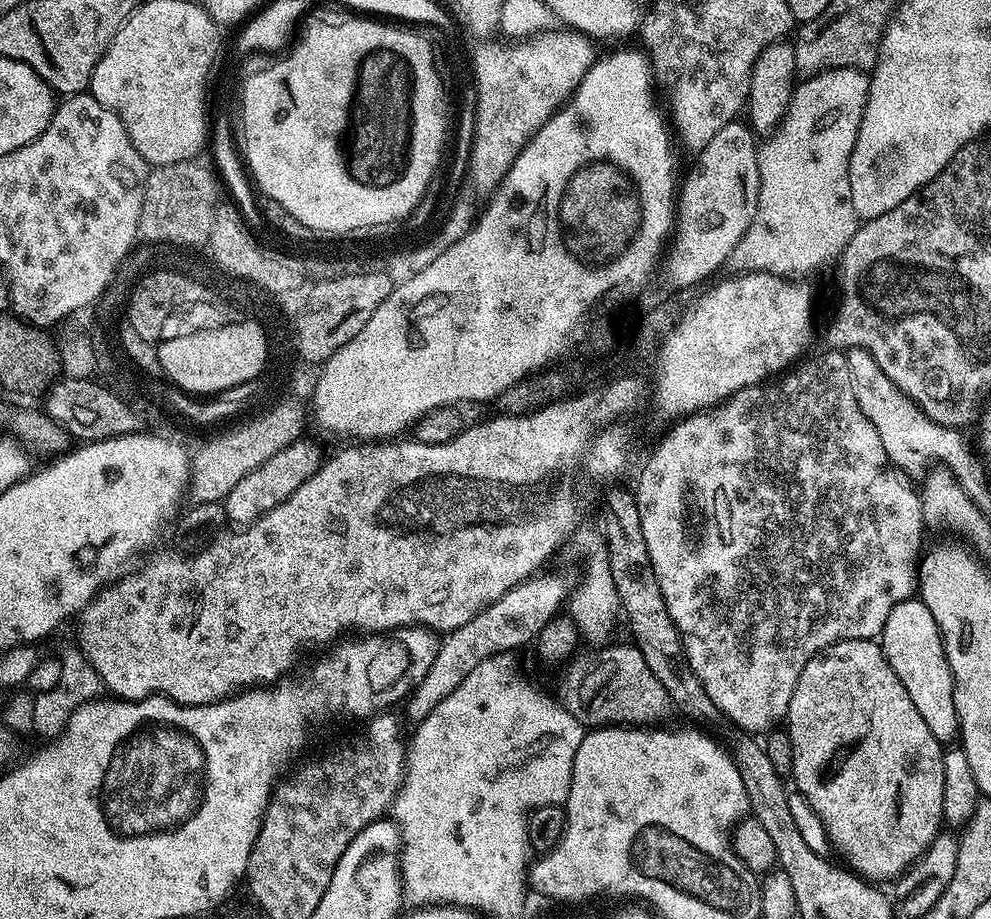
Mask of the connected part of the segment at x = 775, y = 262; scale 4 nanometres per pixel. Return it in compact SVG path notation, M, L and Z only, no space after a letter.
M835 68L829 72L820 72L817 76L807 77L803 81L804 85L797 87L792 93L792 100L788 104L788 109L784 114L784 119L780 121L778 127L767 137L768 140L763 145L759 145L756 162L758 164L758 174L760 175L760 193L756 199L756 213L752 215L748 229L736 246L732 253L728 256L727 267L732 267L731 271L736 274L745 272L769 272L775 276L787 276L789 278L800 278L804 272L812 272L819 264L824 264L828 259L839 257L846 245L850 242L850 238L856 232L858 227L858 217L856 211L852 209L852 199L850 198L850 174L848 167L850 166L850 154L854 150L854 142L858 138L858 130L862 122L862 114L864 107L868 101L868 81L869 77L858 71L856 68Z

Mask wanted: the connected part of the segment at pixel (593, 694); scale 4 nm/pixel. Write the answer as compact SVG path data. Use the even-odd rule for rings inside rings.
M613 643L599 649L592 669L585 674L572 668L564 680L563 707L589 729L609 726L660 726L670 713L666 686L650 674L650 666L631 643Z

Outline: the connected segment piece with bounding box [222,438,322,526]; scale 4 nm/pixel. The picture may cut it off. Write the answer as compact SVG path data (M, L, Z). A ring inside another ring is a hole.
M314 439L295 440L290 446L278 450L274 458L266 458L266 462L258 466L258 470L250 470L250 474L240 479L238 486L234 486L234 490L230 490L230 494L224 497L222 503L225 517L231 523L232 520L236 523L233 525L247 526L286 502L286 498L290 498L290 494L294 494L294 490L298 490L302 482L306 482L320 469L322 455L320 456L319 446L312 440Z

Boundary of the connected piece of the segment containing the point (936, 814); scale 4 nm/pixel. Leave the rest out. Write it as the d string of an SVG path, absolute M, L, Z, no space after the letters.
M839 640L820 652L802 666L802 674L798 674L798 682L794 686L794 694L790 694L790 706L786 717L786 731L790 738L790 746L794 750L794 762L792 763L791 783L794 782L795 791L801 792L806 802L818 814L822 826L828 835L831 851L841 856L839 859L856 875L864 877L869 882L881 882L880 880L892 880L903 877L904 873L916 863L918 857L939 836L944 824L942 814L942 770L944 769L945 749L930 734L922 714L914 706L910 694L906 694L906 686L894 674L890 662L886 662L884 651L881 650L876 640Z

